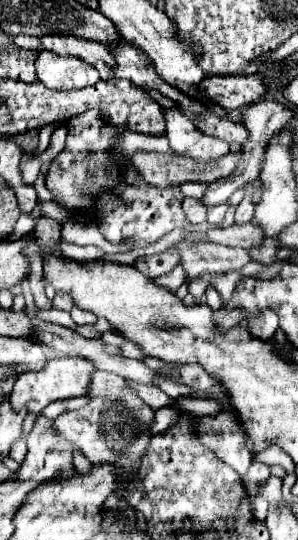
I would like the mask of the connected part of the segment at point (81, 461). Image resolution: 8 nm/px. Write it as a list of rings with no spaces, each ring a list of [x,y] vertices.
[[[74,446],[72,454],[73,463],[75,464],[77,471],[82,474],[89,472],[89,468],[92,467],[92,463],[85,457],[77,446]]]

